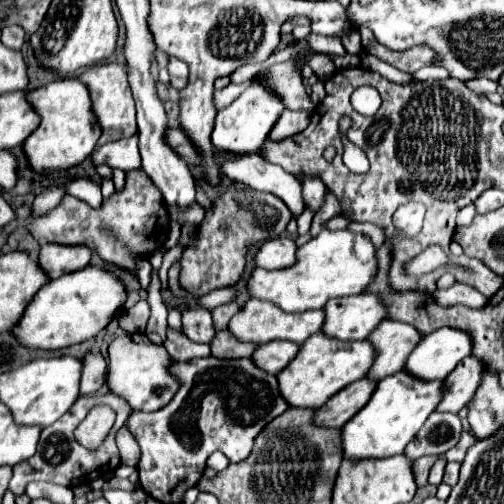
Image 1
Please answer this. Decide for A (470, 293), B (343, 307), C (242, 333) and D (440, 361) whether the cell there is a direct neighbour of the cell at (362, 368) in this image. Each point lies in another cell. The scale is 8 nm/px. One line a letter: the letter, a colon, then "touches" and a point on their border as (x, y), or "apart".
A: apart
B: touches (342, 339)
C: touches (309, 337)
D: apart

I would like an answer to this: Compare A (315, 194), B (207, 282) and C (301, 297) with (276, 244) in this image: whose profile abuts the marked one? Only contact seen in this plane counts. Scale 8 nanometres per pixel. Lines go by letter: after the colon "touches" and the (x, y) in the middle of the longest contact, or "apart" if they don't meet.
A: apart
B: touches (273, 237)
C: touches (284, 267)

